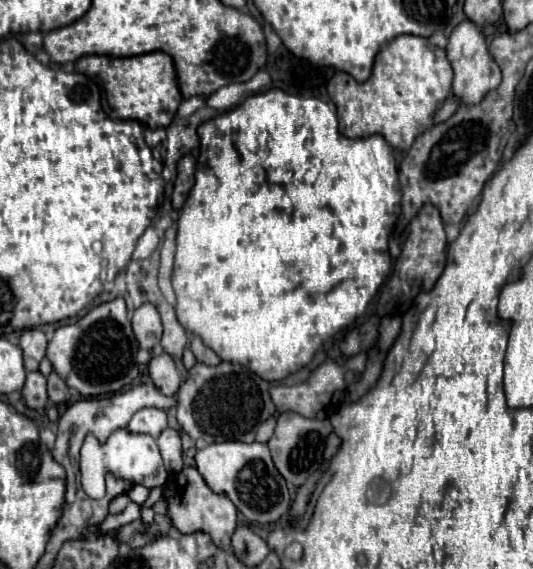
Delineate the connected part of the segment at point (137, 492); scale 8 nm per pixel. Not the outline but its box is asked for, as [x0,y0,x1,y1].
[128,484,150,504]

